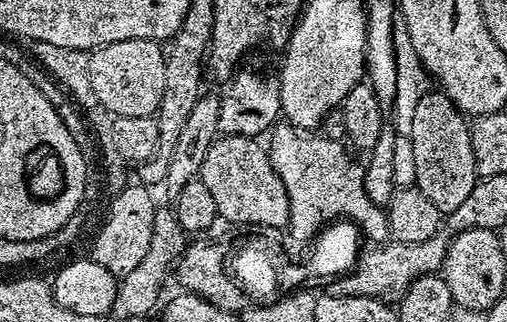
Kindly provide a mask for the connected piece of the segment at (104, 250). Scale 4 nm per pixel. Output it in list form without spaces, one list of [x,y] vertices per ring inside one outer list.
[[[123,185],[122,189],[113,195],[110,207],[106,210],[106,219],[94,238],[94,247],[88,250],[89,257],[94,259],[100,268],[108,268],[112,276],[122,279],[148,256],[148,248],[152,242],[152,224],[154,223],[154,212],[156,203],[149,194],[151,192],[145,185],[138,186]]]

